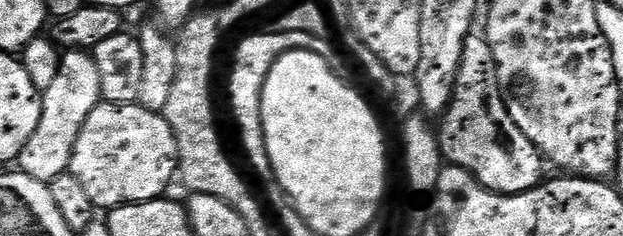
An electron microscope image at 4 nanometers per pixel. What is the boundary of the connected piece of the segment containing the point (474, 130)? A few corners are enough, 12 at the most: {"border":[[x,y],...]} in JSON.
{"border":[[485,34],[464,41],[443,160],[497,195],[543,182]]}

